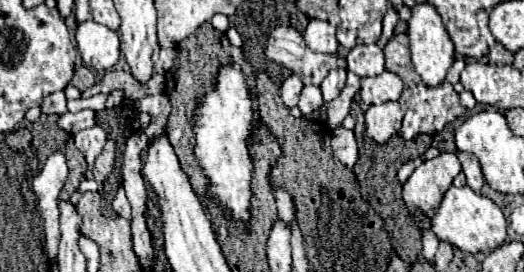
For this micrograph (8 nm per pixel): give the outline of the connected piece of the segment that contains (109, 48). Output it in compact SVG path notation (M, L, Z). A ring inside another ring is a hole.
M84 21L78 25L76 43L84 63L96 71L110 69L120 57L118 33L96 21Z

